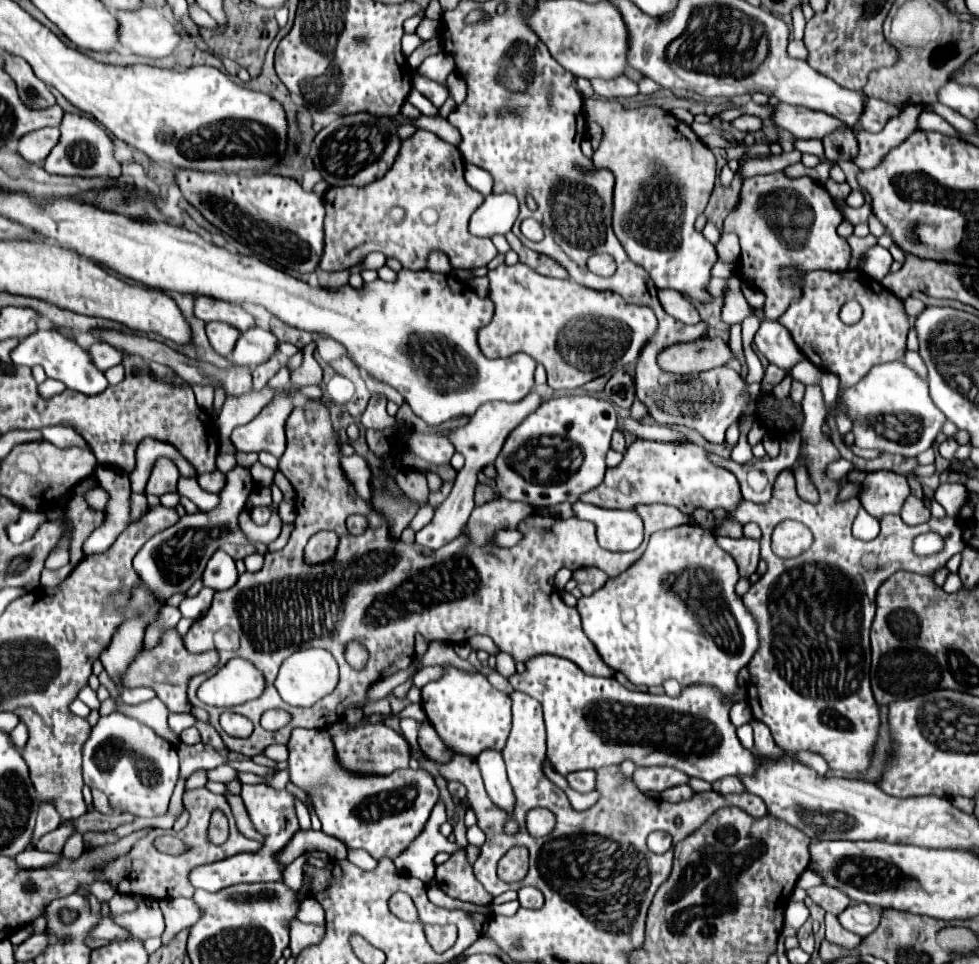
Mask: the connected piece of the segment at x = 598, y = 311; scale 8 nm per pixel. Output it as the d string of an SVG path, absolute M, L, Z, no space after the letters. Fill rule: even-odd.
M501 264L495 270L487 272L489 278L489 300L495 304L493 320L483 326L477 334L481 344L481 352L485 358L505 358L517 352L525 352L535 358L547 370L547 384L553 390L575 390L585 382L591 382L619 366L635 364L643 346L647 346L657 332L657 318L647 306L631 306L621 296L613 292L597 292L585 288L573 280L557 280L547 278L531 270L527 264ZM581 318L611 318L627 326L627 346L605 346L605 360L583 360L577 364L569 364L567 358L561 356L557 348L559 334L575 320Z

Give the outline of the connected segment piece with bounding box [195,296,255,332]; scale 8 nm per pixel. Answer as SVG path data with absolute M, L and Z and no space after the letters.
M195 296L195 316L201 318L203 322L211 322L211 320L221 320L227 324L233 324L237 330L247 330L249 326L253 326L253 316L247 314L245 310L241 310L235 304L229 302L221 302L217 298L209 298L209 296Z

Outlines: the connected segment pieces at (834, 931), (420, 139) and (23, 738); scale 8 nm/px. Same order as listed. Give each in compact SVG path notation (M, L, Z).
M825 914L825 926L827 926L827 936L825 938L831 940L831 942L835 942L835 944L841 944L845 948L855 948L861 942L861 936L845 930L837 922L837 916L835 914Z
M417 130L411 138L403 140L395 164L383 178L363 188L359 186L329 188L323 196L327 216L325 216L325 252L319 268L325 272L347 270L351 266L361 264L367 254L381 252L387 258L399 260L407 270L425 270L425 254L431 250L445 252L453 268L471 270L487 266L497 256L497 248L489 238L477 238L467 230L471 214L483 202L483 194L473 190L465 182L463 166L465 164L457 146L441 140L433 132Z
M19 722L19 724L15 726L15 730L11 732L11 742L21 750L21 748L25 746L25 742L27 742L27 736L29 736L29 732L27 732L25 722Z

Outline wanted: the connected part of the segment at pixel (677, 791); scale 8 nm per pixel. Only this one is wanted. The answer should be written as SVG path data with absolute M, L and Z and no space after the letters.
M675 786L675 788L667 788L665 792L661 792L661 798L667 802L683 802L693 798L693 790L689 786Z

